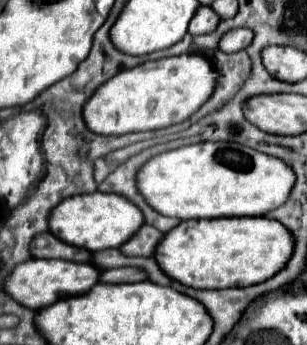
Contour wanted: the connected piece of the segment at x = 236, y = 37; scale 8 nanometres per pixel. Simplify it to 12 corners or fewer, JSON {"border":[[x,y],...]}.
{"border":[[249,28],[229,30],[221,38],[223,52],[245,50],[255,38]]}

